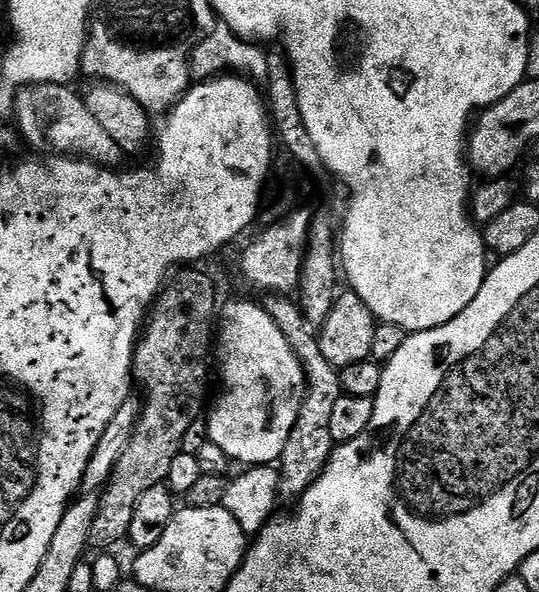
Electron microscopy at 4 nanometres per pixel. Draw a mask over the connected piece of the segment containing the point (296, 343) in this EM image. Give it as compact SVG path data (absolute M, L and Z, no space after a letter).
M271 300L266 303L267 314L281 328L289 348L293 350L307 381L307 391L303 394L301 412L297 416L297 424L293 424L293 432L289 432L289 440L285 440L285 452L277 460L279 471L278 493L285 499L298 499L317 480L319 473L327 466L331 459L333 443L329 432L329 419L333 413L333 404L344 395L339 379L339 370L325 356L321 356L319 339L312 329L303 311L291 300Z

